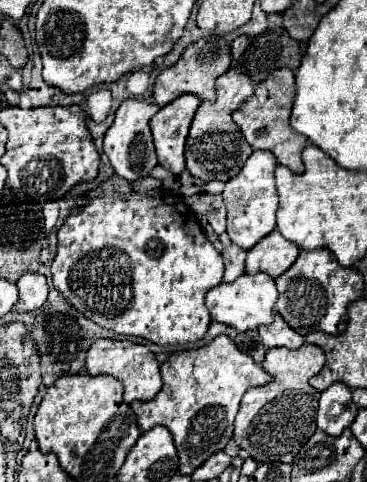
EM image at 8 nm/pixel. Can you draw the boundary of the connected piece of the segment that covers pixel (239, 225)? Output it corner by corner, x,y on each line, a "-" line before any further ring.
253,152
239,174
225,182
223,200
227,206
227,234
233,244
249,250
263,236
275,230
275,210
277,210
277,190
275,190
275,166
277,158
271,152

